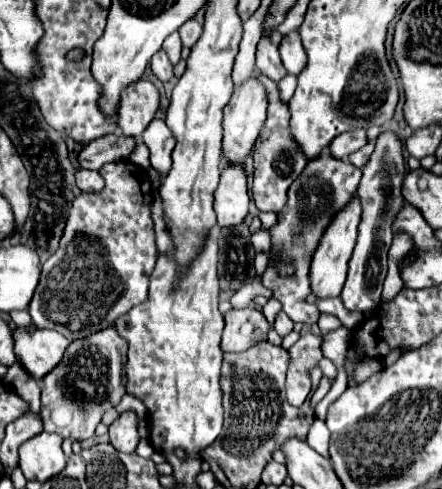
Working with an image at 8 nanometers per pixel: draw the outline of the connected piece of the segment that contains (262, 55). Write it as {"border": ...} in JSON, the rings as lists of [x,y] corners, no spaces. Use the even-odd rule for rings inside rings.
{"border":[[[262,36],[258,42],[256,66],[260,68],[260,72],[270,76],[270,80],[274,80],[274,82],[278,82],[286,74],[286,70],[282,68],[280,56],[278,56],[278,48],[266,36]]]}

